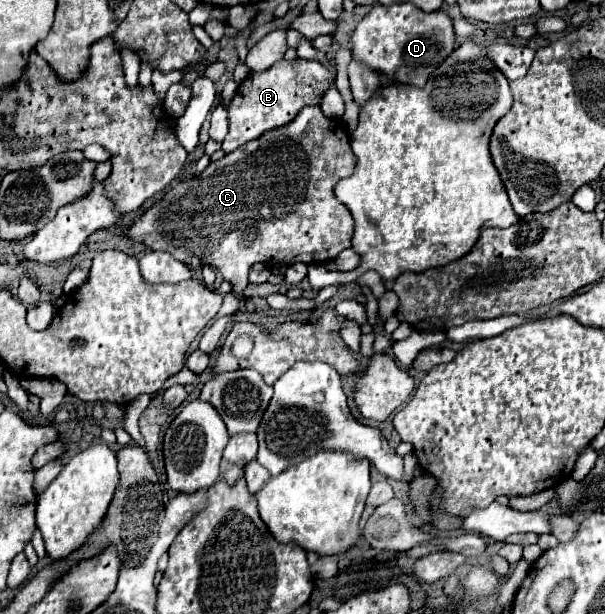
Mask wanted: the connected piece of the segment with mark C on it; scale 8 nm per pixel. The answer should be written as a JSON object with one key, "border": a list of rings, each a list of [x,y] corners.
{"border":[[[304,107],[288,125],[246,143],[244,153],[240,147],[212,161],[200,175],[174,183],[158,203],[130,223],[126,237],[144,243],[152,251],[166,251],[182,263],[212,265],[222,279],[232,281],[234,293],[242,295],[248,285],[248,271],[254,263],[268,267],[328,263],[352,245],[354,219],[348,207],[336,199],[334,187],[340,179],[350,177],[354,167],[356,155],[350,147],[346,127],[324,117],[320,107]]]}

